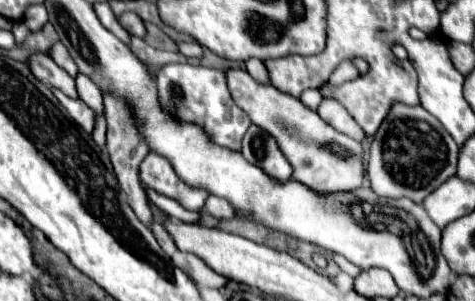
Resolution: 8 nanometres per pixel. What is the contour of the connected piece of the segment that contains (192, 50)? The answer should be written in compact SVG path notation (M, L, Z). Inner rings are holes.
M197 41L179 43L179 51L181 51L185 57L203 57L203 47L201 47Z

